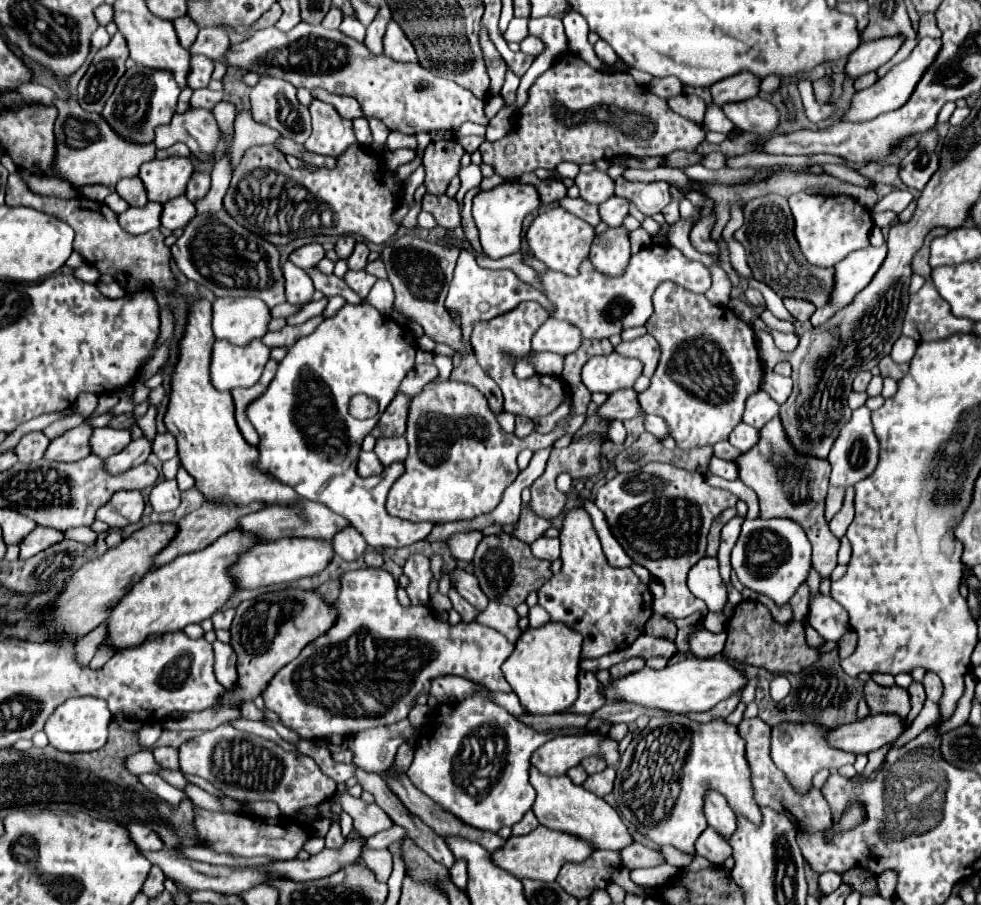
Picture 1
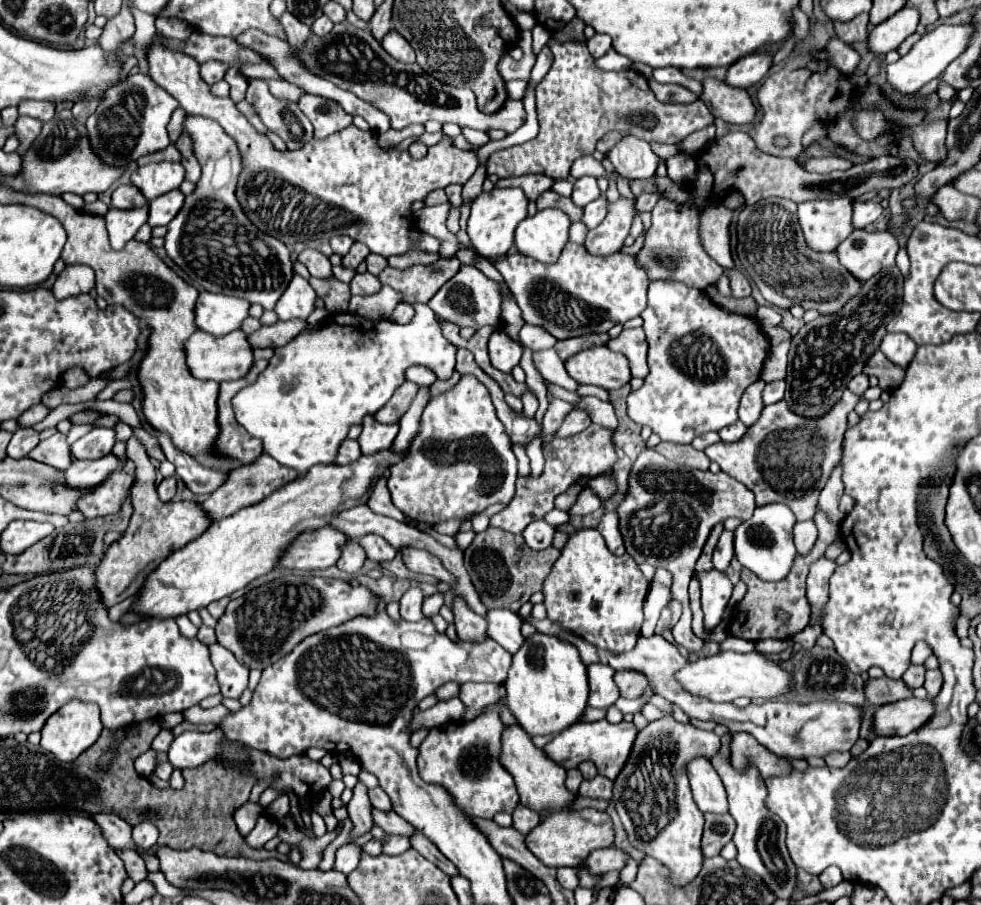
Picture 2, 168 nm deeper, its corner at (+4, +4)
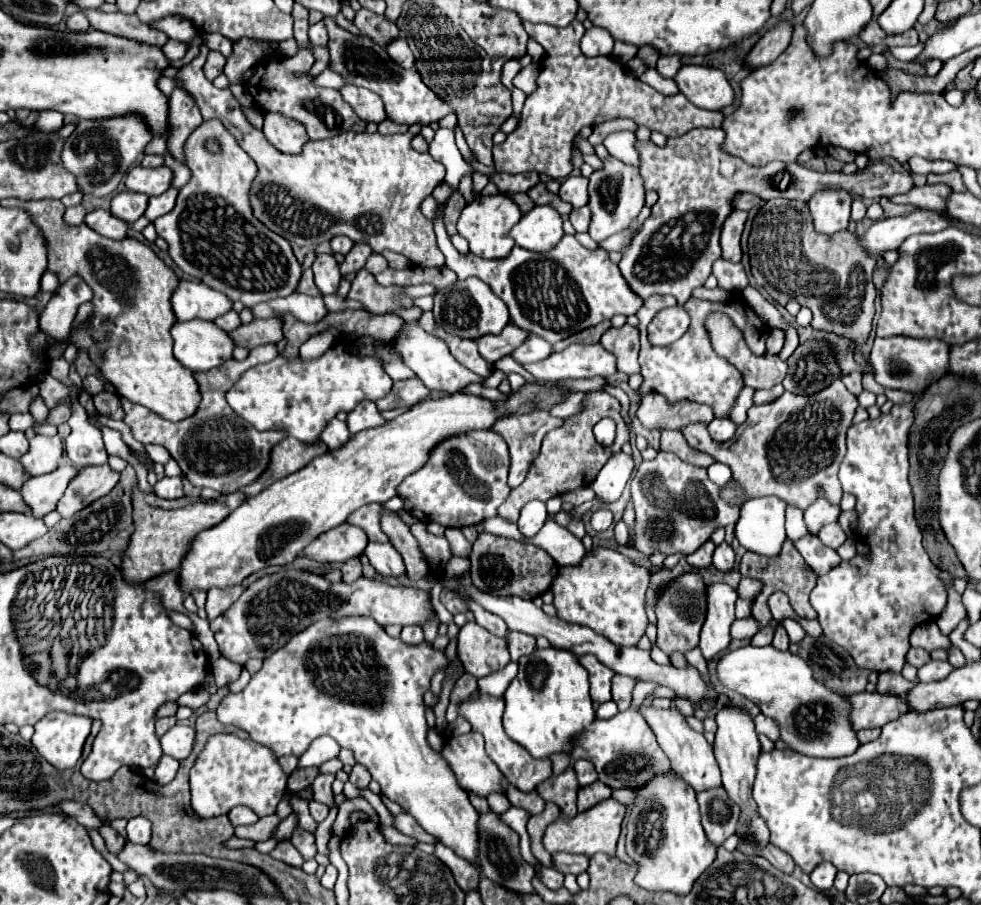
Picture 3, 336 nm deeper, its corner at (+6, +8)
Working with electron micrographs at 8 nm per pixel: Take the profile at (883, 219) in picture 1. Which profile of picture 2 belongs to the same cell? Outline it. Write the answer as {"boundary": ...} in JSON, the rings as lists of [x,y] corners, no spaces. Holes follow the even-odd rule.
{"boundary":[[[877,200],[869,202],[853,202],[853,226],[867,228],[883,214],[883,206]]]}

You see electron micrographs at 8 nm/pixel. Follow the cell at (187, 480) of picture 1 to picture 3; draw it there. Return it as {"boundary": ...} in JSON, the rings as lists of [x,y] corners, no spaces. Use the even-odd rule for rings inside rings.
{"boundary":[[[25,412],[25,414],[11,414],[11,420],[9,420],[9,426],[11,426],[11,430],[21,430],[21,432],[25,432],[27,428],[31,428],[33,426],[33,416],[29,414],[29,412]]]}

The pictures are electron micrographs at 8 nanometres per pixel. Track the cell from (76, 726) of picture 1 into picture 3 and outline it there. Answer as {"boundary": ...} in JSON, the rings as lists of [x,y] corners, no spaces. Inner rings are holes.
{"boundary":[[[49,712],[35,724],[31,742],[53,768],[67,770],[77,764],[89,732],[89,718],[67,712]]]}

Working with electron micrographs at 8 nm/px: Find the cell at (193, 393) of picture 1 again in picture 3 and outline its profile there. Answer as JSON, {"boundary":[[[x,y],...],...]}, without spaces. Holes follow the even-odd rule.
{"boundary":[[[3,200],[1,206],[21,208],[25,210],[31,220],[41,228],[47,244],[47,270],[57,274],[59,284],[69,280],[71,276],[81,276],[89,288],[93,290],[93,312],[91,320],[81,324],[79,328],[71,330],[71,342],[89,354],[89,358],[97,364],[97,368],[103,372],[103,376],[117,388],[117,392],[125,398],[129,398],[135,404],[147,406],[155,414],[163,416],[165,420],[179,422],[187,416],[191,416],[199,402],[201,394],[197,388],[197,382],[193,378],[193,372],[187,368],[181,368],[181,364],[173,356],[173,340],[171,340],[171,326],[175,324],[175,314],[171,308],[171,294],[177,288],[177,276],[175,272],[155,256],[155,252],[135,240],[135,238],[123,238],[123,240],[111,240],[95,230],[91,230],[87,224],[81,226],[69,226],[63,222],[63,204],[59,200],[37,200],[37,202],[25,202],[25,200]],[[89,322],[111,322],[111,330],[101,336],[101,340],[95,338],[95,332],[89,330]]]}

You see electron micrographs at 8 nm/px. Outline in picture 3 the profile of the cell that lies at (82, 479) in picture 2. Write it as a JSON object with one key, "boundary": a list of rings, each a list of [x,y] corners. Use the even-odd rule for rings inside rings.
{"boundary":[[[65,462],[49,474],[29,478],[19,492],[21,492],[21,498],[25,500],[25,504],[29,504],[31,516],[43,518],[45,514],[49,514],[55,508],[57,500],[63,496],[69,480],[75,474],[77,474],[77,468],[69,462]]]}

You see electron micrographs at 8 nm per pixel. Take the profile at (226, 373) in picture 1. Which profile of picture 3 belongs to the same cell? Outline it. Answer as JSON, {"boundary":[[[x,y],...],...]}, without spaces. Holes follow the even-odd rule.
{"boundary":[[[177,322],[171,328],[171,336],[173,356],[191,372],[211,370],[233,358],[233,340],[213,322]]]}

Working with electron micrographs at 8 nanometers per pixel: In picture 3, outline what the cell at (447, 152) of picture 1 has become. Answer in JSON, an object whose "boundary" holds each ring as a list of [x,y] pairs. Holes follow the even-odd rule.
{"boundary":[[[207,50],[185,64],[177,80],[199,102],[203,120],[219,118],[237,136],[241,148],[257,162],[259,174],[249,198],[253,214],[265,226],[297,246],[313,246],[321,244],[323,238],[331,240],[345,234],[353,242],[369,244],[373,252],[399,252],[411,258],[415,266],[443,266],[445,260],[435,244],[433,222],[417,214],[417,208],[443,182],[445,168],[431,154],[413,150],[409,132],[393,136],[343,132],[329,140],[309,140],[303,154],[281,154],[265,140],[261,130],[247,122],[231,90],[219,90],[205,78],[205,56]]]}

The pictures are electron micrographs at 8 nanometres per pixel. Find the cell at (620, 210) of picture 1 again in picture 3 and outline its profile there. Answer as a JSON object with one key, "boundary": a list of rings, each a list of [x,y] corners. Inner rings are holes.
{"boundary":[[[577,208],[577,210],[571,210],[569,214],[569,222],[573,224],[573,228],[577,232],[587,232],[587,226],[589,226],[589,220],[591,220],[591,212],[589,208]]]}

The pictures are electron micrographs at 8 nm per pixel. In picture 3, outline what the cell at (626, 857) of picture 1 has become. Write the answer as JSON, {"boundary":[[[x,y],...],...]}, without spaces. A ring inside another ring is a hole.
{"boundary":[[[553,854],[553,868],[559,868],[563,874],[581,874],[589,866],[589,856],[583,854]]]}

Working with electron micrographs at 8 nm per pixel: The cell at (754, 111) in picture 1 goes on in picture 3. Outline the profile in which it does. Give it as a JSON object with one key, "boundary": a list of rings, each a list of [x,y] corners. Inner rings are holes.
{"boundary":[[[683,64],[673,80],[679,92],[699,108],[721,110],[733,104],[733,88],[717,68]]]}

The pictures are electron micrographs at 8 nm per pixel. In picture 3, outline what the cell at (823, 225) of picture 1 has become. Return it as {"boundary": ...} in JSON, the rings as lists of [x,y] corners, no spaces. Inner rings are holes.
{"boundary":[[[821,190],[807,202],[815,230],[823,234],[835,234],[847,228],[851,196],[845,190]]]}

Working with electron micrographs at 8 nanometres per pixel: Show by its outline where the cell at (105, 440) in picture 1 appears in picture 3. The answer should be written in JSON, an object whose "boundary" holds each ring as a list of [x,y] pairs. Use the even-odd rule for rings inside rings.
{"boundary":[[[72,401],[70,405],[72,415],[68,424],[71,426],[71,434],[65,438],[65,452],[69,460],[77,468],[105,464],[107,452],[101,440],[101,432],[87,422],[87,413],[79,401]]]}

